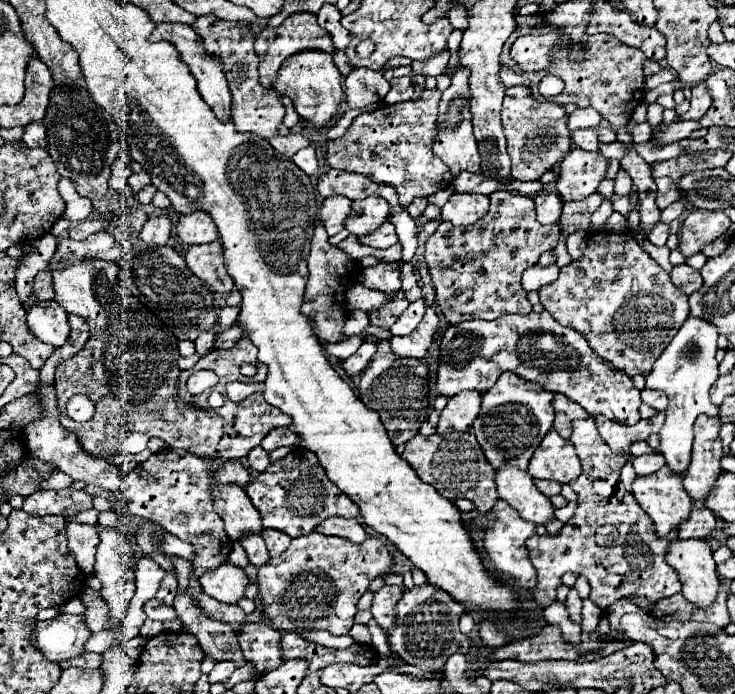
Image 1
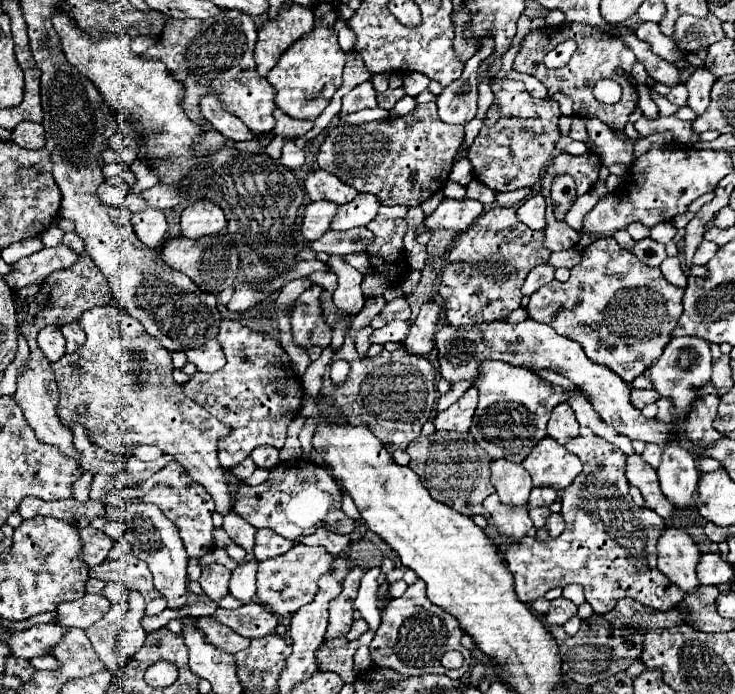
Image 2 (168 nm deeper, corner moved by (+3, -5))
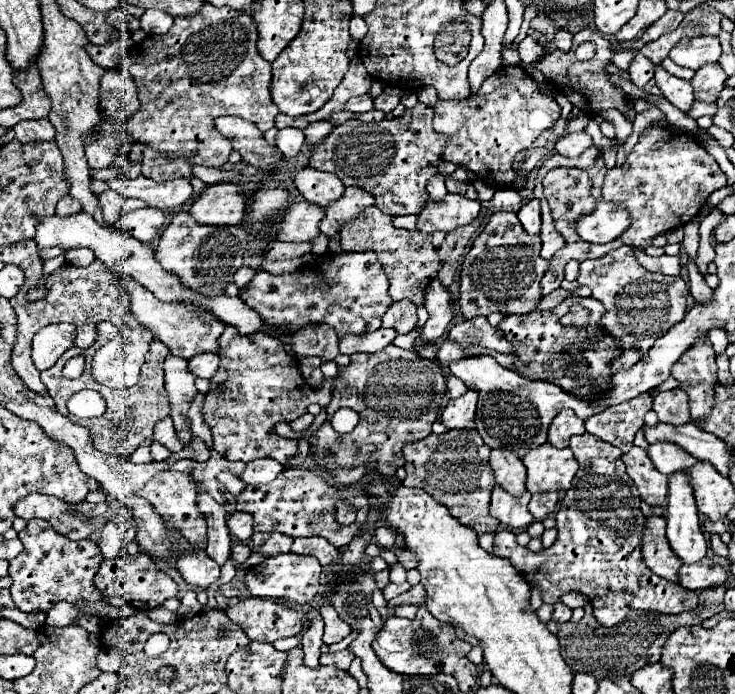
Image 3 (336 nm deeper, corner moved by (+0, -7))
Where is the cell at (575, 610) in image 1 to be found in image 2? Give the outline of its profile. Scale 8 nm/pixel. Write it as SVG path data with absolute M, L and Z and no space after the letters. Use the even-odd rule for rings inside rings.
M559 597L551 601L551 609L547 611L547 623L549 625L565 625L571 617L577 615L577 605L573 601Z

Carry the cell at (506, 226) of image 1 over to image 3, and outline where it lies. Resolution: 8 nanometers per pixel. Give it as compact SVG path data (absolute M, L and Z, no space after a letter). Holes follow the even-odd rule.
M512 211L494 213L490 217L490 221L486 223L486 227L482 229L482 233L476 237L476 241L474 241L472 249L468 251L468 255L464 259L464 265L462 265L460 311L462 311L464 319L472 319L472 317L478 317L478 315L486 317L494 311L498 311L502 315L532 313L536 309L536 305L540 303L540 299L542 299L540 279L544 277L546 269L548 269L548 261L544 261L540 257L540 237L538 235L528 235L520 227L520 221L518 221L516 213L512 213Z

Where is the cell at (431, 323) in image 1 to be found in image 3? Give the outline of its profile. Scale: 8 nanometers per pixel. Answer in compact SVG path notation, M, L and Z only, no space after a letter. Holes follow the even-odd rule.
M432 279L432 283L426 289L424 295L424 307L428 309L428 321L422 329L420 343L438 343L452 321L452 307L450 307L450 293L442 287L438 279Z

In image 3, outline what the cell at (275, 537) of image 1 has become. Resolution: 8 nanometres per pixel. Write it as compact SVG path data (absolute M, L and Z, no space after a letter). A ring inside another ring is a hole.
M270 531L270 533L254 533L252 535L252 547L254 551L262 553L264 557L274 557L278 553L288 553L292 547L292 537L278 533L278 531Z

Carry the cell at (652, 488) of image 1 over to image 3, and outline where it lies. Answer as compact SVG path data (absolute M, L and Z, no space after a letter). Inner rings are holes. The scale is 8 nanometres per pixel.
M632 447L632 451L622 453L622 461L626 465L626 473L640 491L640 499L652 507L664 505L668 493L668 475L652 467L648 453L640 447Z

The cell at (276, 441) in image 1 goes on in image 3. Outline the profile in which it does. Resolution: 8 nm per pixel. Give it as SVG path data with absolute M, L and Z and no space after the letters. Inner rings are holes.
M264 457L264 459L256 459L252 463L246 465L244 473L240 475L240 479L246 483L246 485L256 485L256 483L270 483L272 479L276 479L276 475L282 471L284 467L270 459L270 457Z

